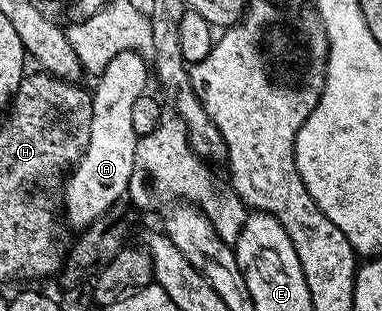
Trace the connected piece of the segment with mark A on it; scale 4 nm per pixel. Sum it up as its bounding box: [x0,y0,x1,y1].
[61,50,149,228]

